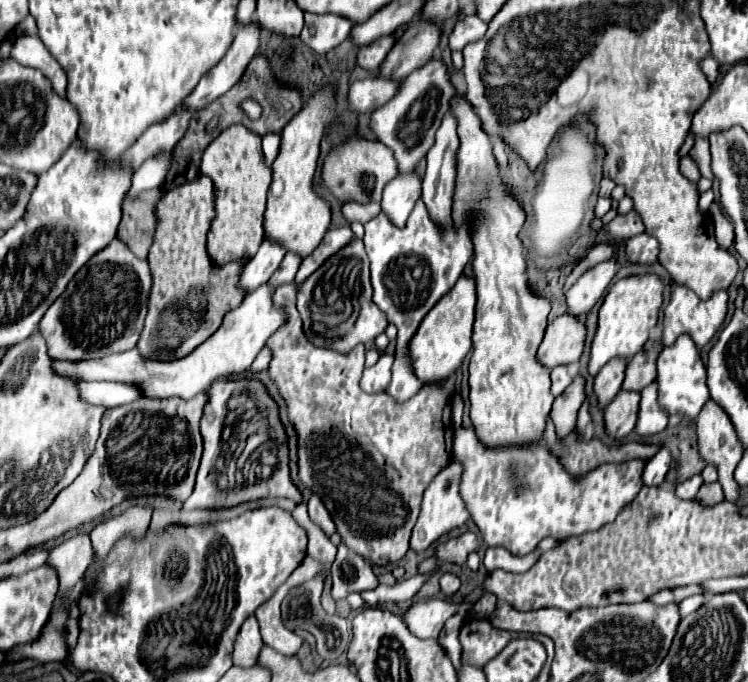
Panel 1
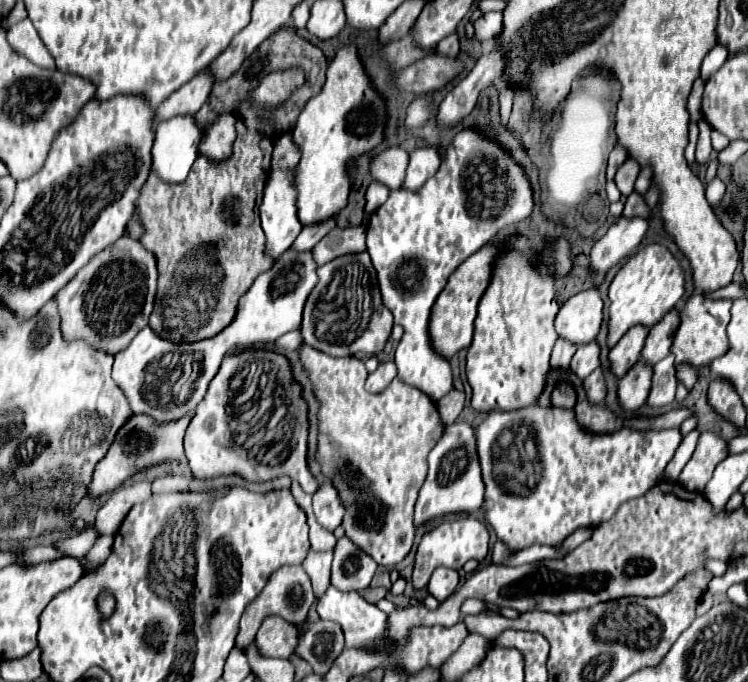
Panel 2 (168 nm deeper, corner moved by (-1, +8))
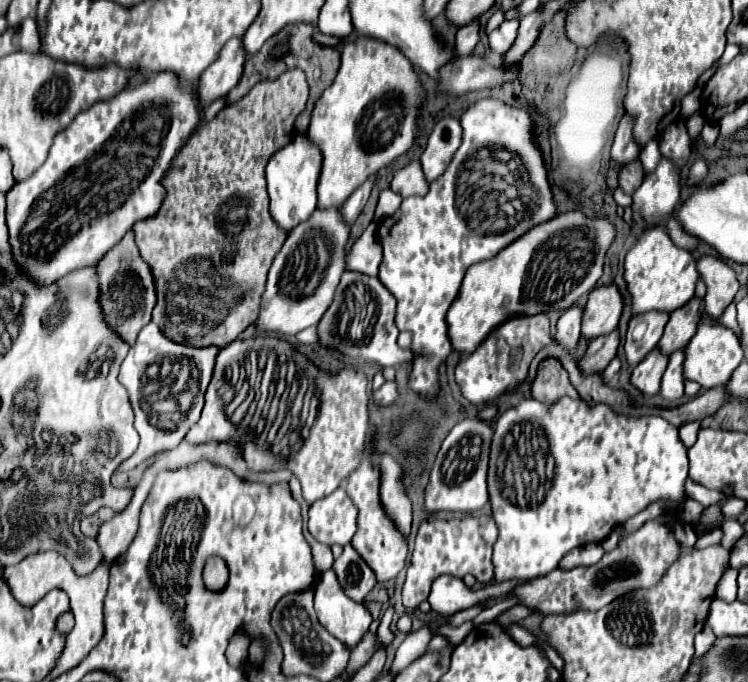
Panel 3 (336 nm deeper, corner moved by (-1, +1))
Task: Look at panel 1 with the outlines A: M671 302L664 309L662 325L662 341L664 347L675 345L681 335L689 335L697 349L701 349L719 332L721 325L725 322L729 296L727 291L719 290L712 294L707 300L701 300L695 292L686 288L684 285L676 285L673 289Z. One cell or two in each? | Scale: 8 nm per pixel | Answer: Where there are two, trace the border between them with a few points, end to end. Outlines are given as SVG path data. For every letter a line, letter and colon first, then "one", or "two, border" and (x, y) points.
A: one

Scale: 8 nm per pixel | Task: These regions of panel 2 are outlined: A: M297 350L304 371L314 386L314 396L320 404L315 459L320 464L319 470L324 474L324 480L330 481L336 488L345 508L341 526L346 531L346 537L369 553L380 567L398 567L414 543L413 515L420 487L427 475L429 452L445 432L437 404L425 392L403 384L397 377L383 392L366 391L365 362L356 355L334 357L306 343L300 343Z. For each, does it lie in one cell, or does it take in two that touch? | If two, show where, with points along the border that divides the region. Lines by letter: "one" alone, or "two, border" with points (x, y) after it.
A: one

